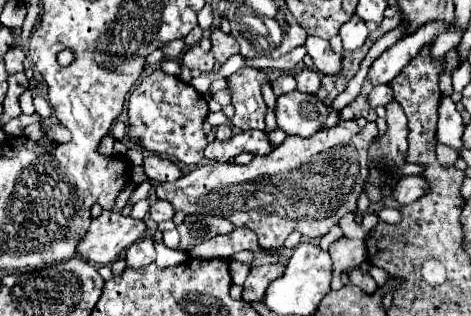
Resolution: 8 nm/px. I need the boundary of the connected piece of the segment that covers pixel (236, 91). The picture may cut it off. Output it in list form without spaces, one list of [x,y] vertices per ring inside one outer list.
[[[240,68],[228,80],[228,90],[232,94],[232,106],[236,114],[232,118],[234,127],[244,131],[258,129],[265,131],[265,116],[268,106],[262,100],[262,84],[270,82],[268,72],[258,68]]]

